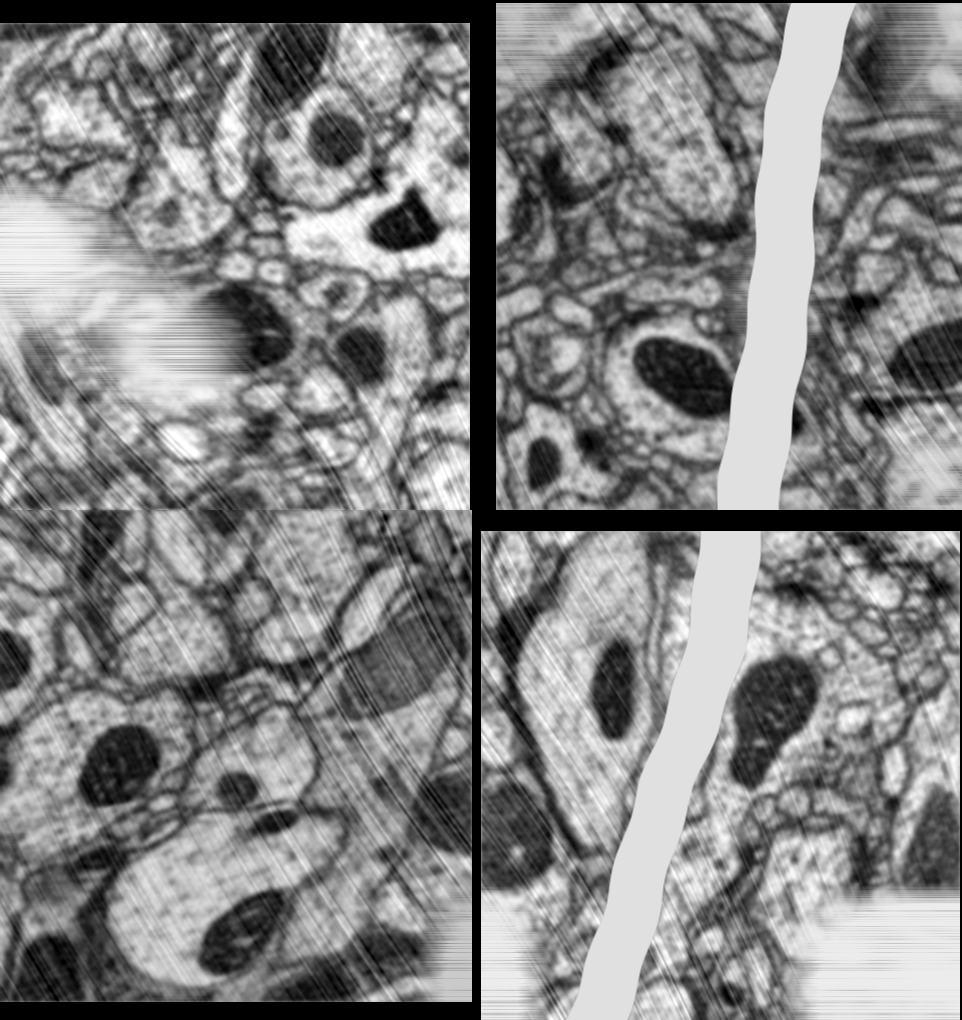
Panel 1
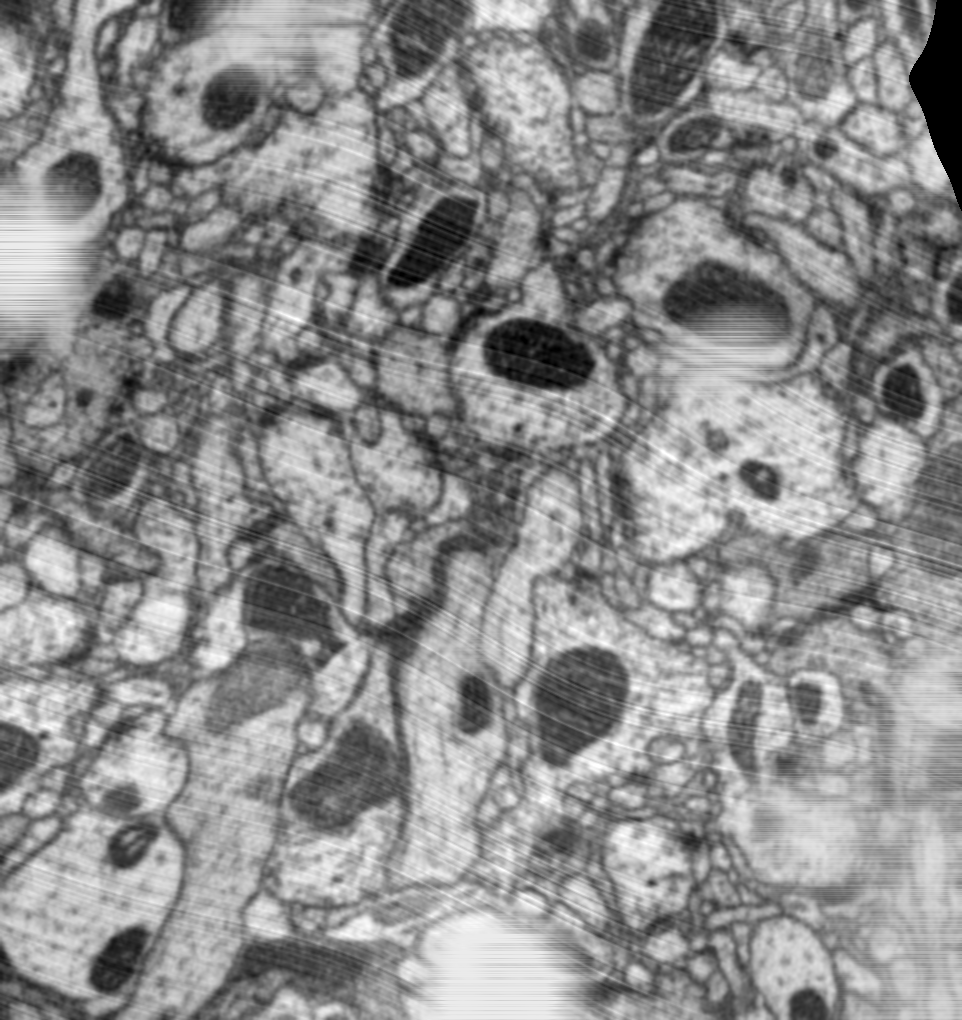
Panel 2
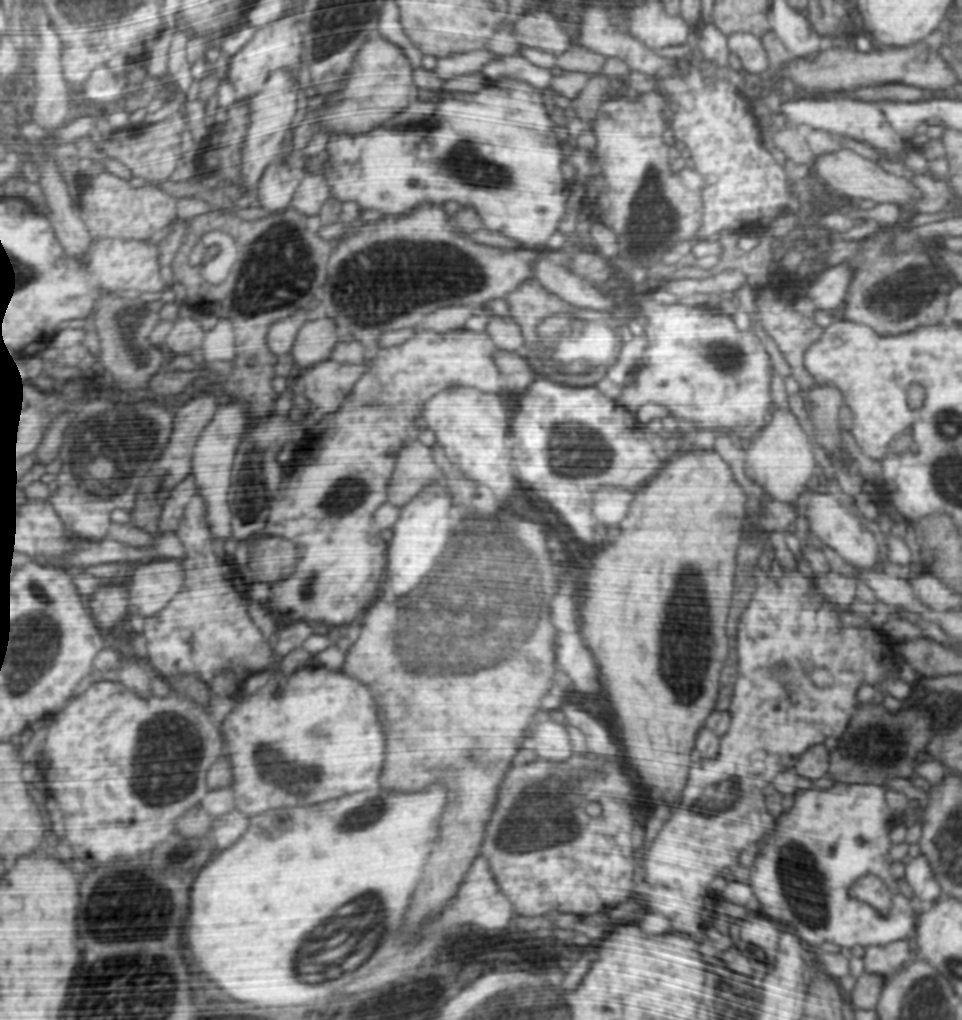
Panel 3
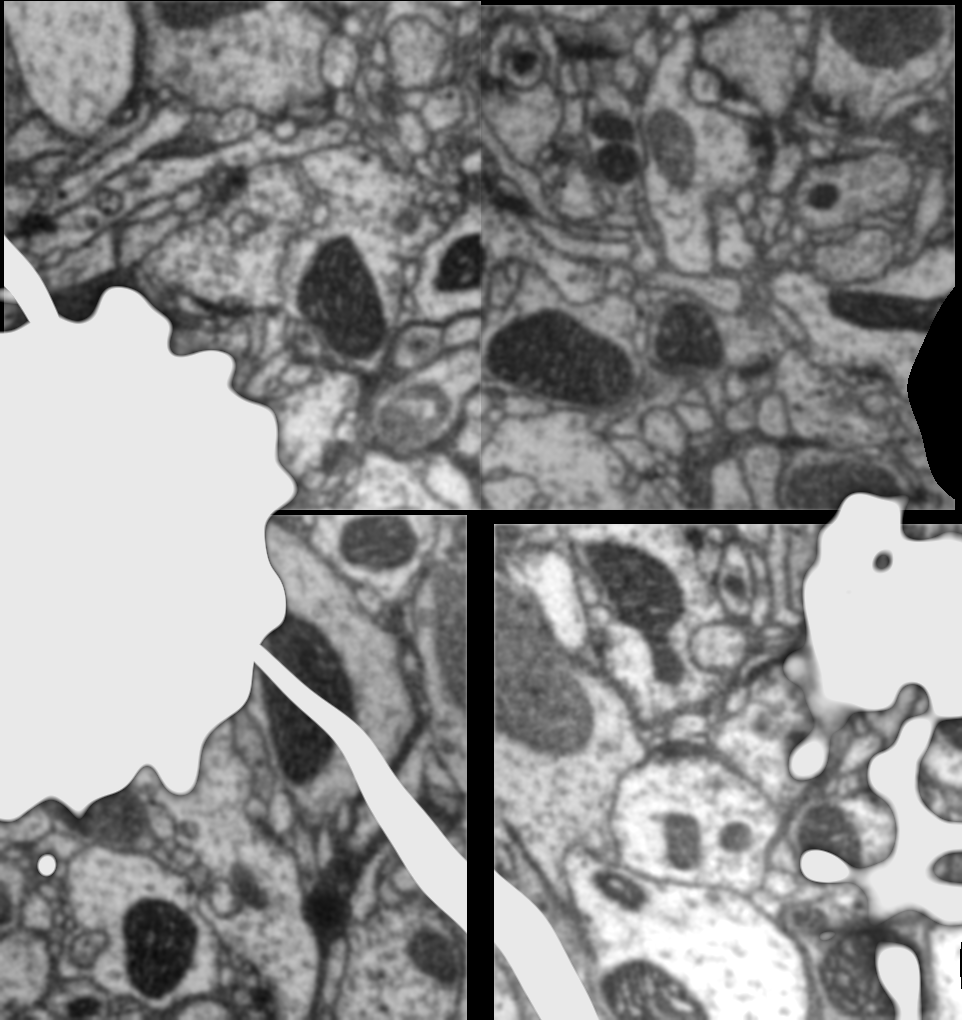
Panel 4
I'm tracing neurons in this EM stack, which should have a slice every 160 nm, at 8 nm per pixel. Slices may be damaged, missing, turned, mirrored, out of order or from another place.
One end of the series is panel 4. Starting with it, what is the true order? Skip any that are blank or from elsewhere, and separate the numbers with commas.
4, 3, 1, 2

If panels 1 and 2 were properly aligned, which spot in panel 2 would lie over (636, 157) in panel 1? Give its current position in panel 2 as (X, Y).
(508, 162)

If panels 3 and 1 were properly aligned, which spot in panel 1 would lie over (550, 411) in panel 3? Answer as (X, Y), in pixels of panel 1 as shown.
(532, 434)

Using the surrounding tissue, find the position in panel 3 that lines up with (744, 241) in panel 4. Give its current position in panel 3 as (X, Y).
(227, 180)

